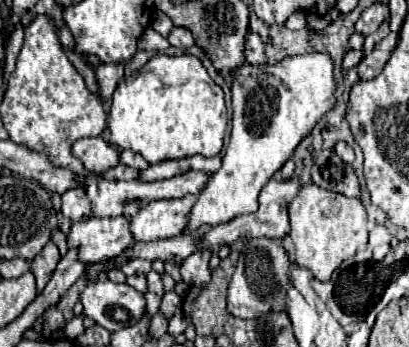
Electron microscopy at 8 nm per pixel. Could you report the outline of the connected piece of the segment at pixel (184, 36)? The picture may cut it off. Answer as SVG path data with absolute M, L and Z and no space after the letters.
M173 27L171 33L167 35L167 41L173 45L173 47L191 47L195 41L193 41L193 35L189 29L185 27Z

